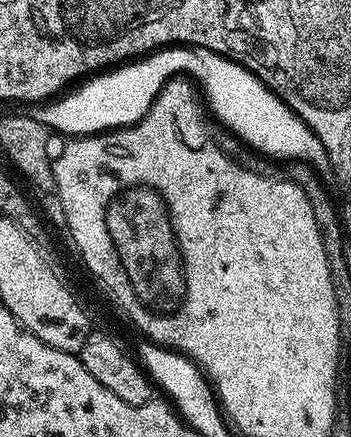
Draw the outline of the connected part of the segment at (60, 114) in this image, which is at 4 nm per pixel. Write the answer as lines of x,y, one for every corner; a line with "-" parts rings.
172,45
167,49
157,50
154,58
156,60
149,67
144,61
136,61
129,66
133,66
129,71
127,66
120,65
115,69
93,74
87,81
72,89
77,91
69,90
43,105
33,106
36,108
31,108
31,117
64,137
83,137
126,127
138,122
141,116
139,110
128,111
128,99
141,105
147,105
156,99
157,88
148,87
148,79
156,83
155,85
163,85
183,73
199,84
203,98
204,95
208,98
213,113
242,142
249,143
254,150
261,151
264,155
273,155
276,159
309,163
321,180
328,181
328,178
333,178
332,162
322,141
318,141
316,134
284,104
279,95
272,92
256,75
248,72
241,63
217,55
215,51
189,49
184,45

